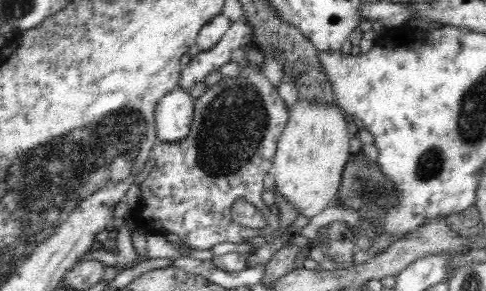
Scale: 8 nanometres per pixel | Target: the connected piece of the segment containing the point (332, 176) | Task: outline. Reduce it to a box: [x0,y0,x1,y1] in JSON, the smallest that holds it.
[271,101,349,217]

